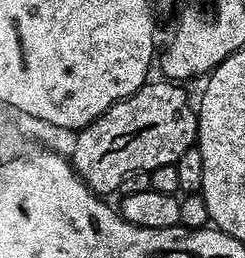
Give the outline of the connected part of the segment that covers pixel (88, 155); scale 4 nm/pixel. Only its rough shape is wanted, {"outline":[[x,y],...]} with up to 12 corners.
{"outline":[[146,82],[76,132],[94,193],[197,142],[184,86]]}

